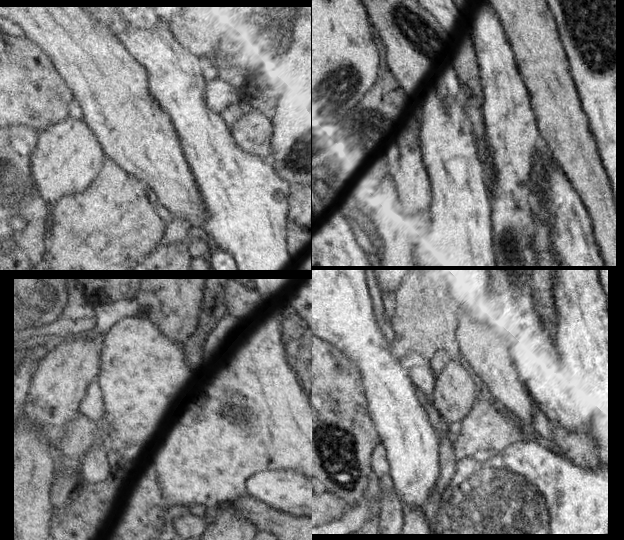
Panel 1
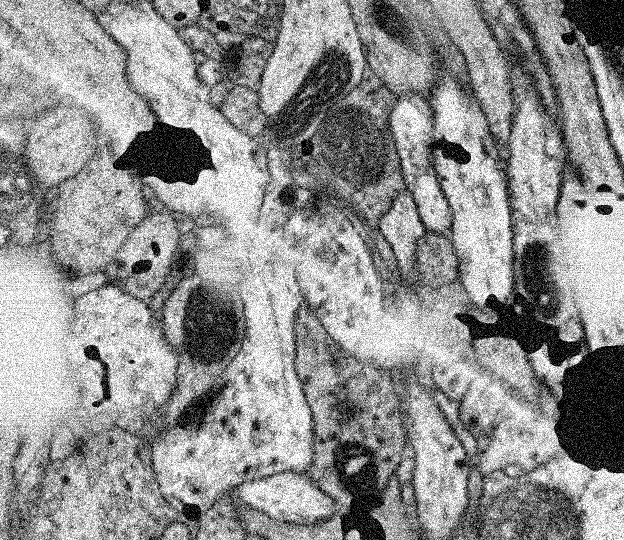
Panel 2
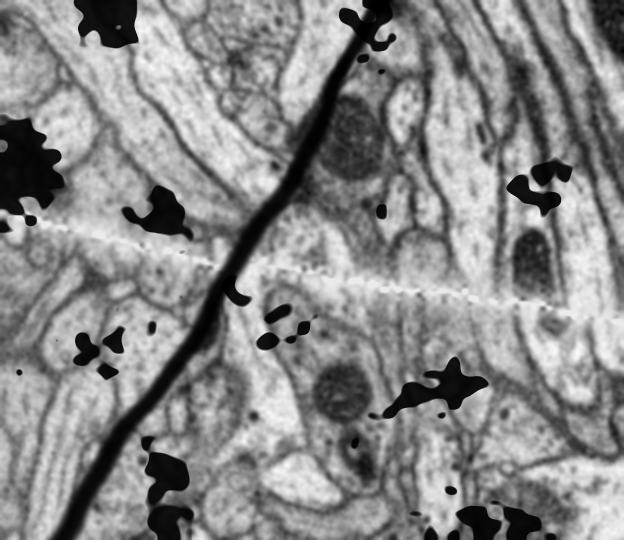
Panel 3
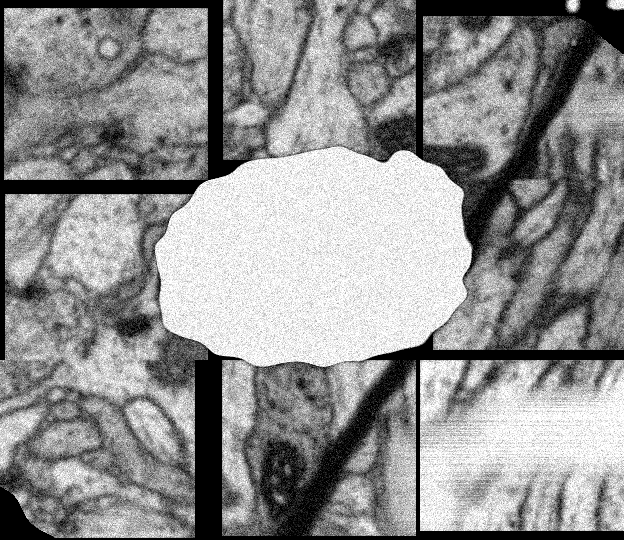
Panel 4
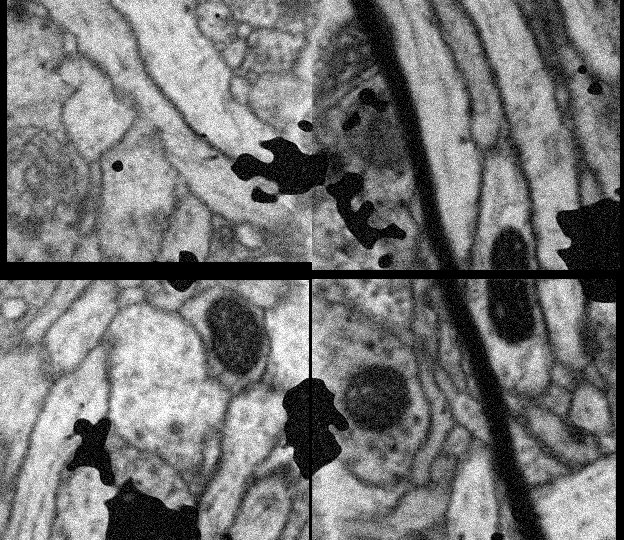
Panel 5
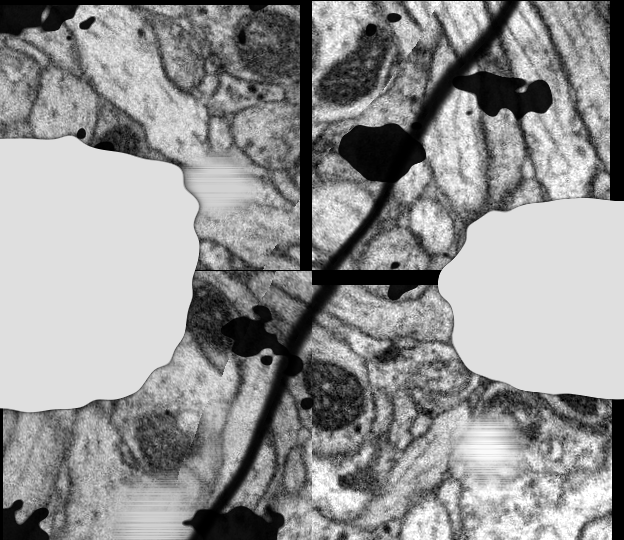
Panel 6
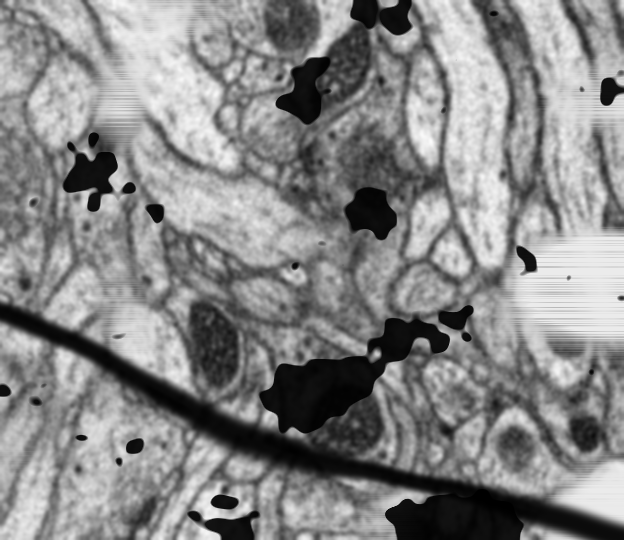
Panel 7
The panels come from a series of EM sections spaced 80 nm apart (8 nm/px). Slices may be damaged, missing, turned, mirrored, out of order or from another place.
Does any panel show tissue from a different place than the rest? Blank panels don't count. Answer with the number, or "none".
none

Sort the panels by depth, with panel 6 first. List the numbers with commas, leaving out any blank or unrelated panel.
6, 7, 5, 3, 2, 1, 4

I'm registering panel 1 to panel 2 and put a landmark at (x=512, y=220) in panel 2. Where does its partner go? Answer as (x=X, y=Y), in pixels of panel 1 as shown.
(x=489, y=194)

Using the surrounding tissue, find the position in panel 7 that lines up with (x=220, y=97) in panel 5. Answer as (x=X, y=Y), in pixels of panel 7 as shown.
(x=203, y=118)

